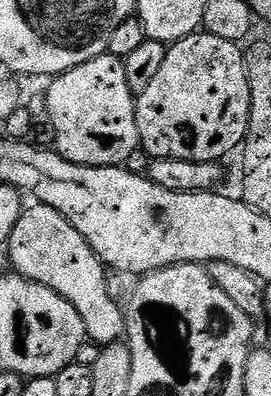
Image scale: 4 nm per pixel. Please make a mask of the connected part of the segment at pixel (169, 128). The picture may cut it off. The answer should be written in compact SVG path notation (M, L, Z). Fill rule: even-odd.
M208 33L189 35L172 44L163 57L159 73L143 89L137 100L137 124L141 138L140 150L149 154L150 160L178 159L196 163L225 161L233 150L240 148L249 131L251 89L247 81L245 53L238 44L223 41Z

